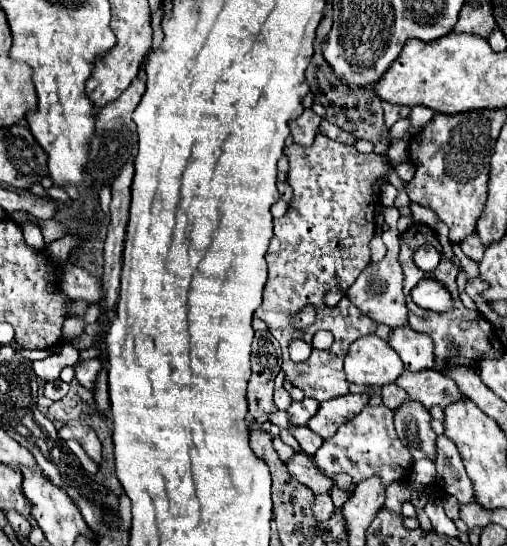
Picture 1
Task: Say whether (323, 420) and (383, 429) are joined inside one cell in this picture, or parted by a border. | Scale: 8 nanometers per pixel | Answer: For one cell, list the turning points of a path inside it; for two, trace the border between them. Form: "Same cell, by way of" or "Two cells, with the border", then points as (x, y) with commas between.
Two cells, with the border (324, 439), (333, 436), (339, 429), (339, 426), (360, 414), (361, 410), (370, 403)

